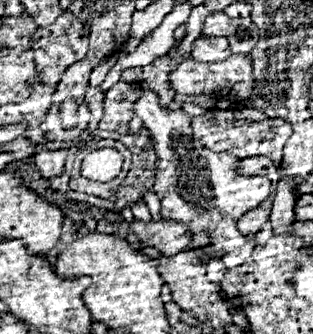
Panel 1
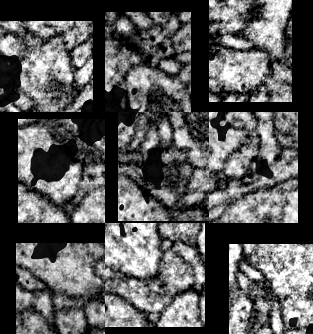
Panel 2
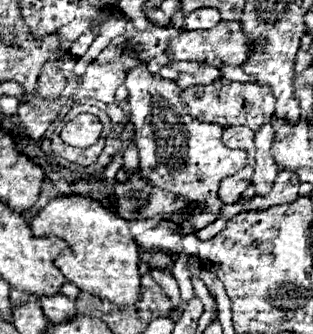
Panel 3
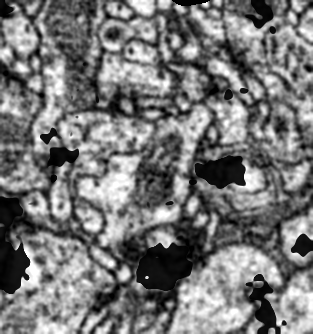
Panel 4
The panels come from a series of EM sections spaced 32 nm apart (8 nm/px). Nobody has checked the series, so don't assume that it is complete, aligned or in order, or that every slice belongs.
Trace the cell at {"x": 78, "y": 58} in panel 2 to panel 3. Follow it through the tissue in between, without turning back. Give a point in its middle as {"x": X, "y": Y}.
{"x": 80, "y": 46}

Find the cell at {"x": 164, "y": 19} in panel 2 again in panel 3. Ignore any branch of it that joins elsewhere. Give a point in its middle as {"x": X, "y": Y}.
{"x": 158, "y": 18}

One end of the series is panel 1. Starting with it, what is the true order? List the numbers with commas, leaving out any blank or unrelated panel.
1, 4, 3, 2

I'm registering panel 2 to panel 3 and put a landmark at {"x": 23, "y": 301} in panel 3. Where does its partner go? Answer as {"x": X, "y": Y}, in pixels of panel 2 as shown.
{"x": 67, "y": 309}

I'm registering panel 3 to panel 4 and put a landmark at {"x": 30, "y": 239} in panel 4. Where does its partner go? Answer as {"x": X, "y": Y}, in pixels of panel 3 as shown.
{"x": 289, "y": 216}

